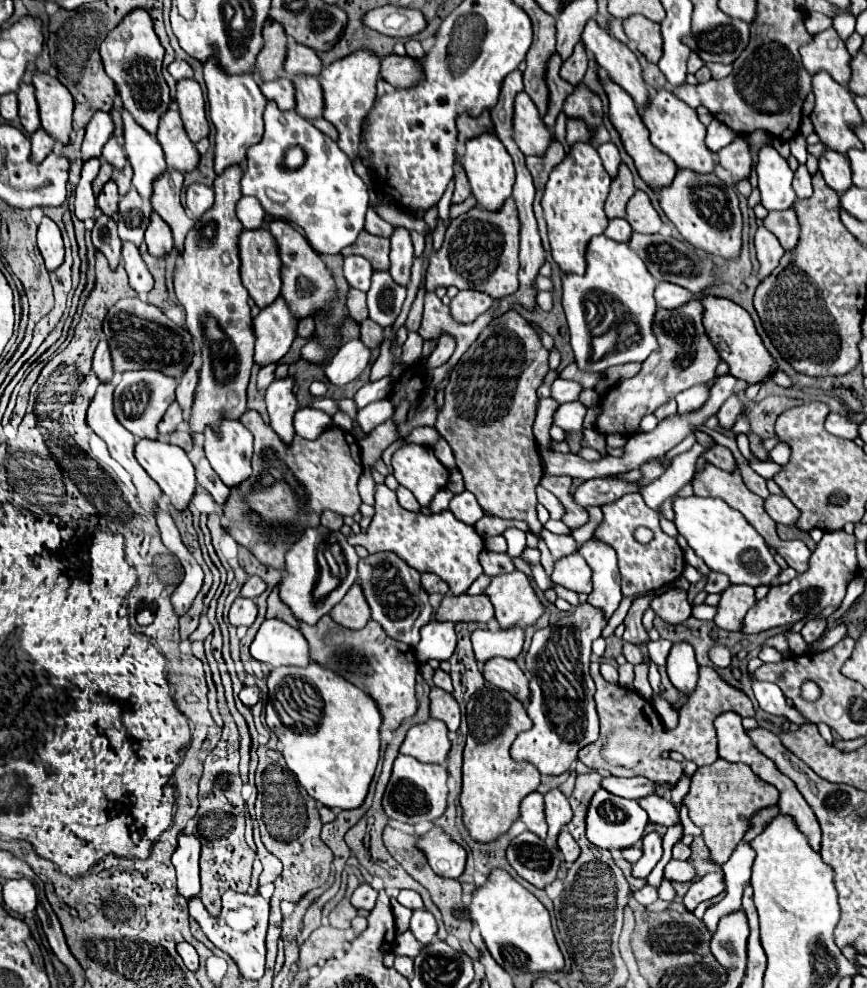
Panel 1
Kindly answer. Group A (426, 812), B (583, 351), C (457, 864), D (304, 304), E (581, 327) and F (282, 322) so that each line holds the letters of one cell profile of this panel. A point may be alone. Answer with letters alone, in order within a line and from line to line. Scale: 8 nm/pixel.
A
B E
C
D
F

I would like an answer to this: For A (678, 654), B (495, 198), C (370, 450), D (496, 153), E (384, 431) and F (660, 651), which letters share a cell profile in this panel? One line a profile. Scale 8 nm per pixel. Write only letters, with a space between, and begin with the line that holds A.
A
B D
C E
F

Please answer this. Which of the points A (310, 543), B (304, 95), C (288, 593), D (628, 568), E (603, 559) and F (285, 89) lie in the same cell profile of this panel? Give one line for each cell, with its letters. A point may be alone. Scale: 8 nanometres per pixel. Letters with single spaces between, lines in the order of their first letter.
A C
B
D
E
F

